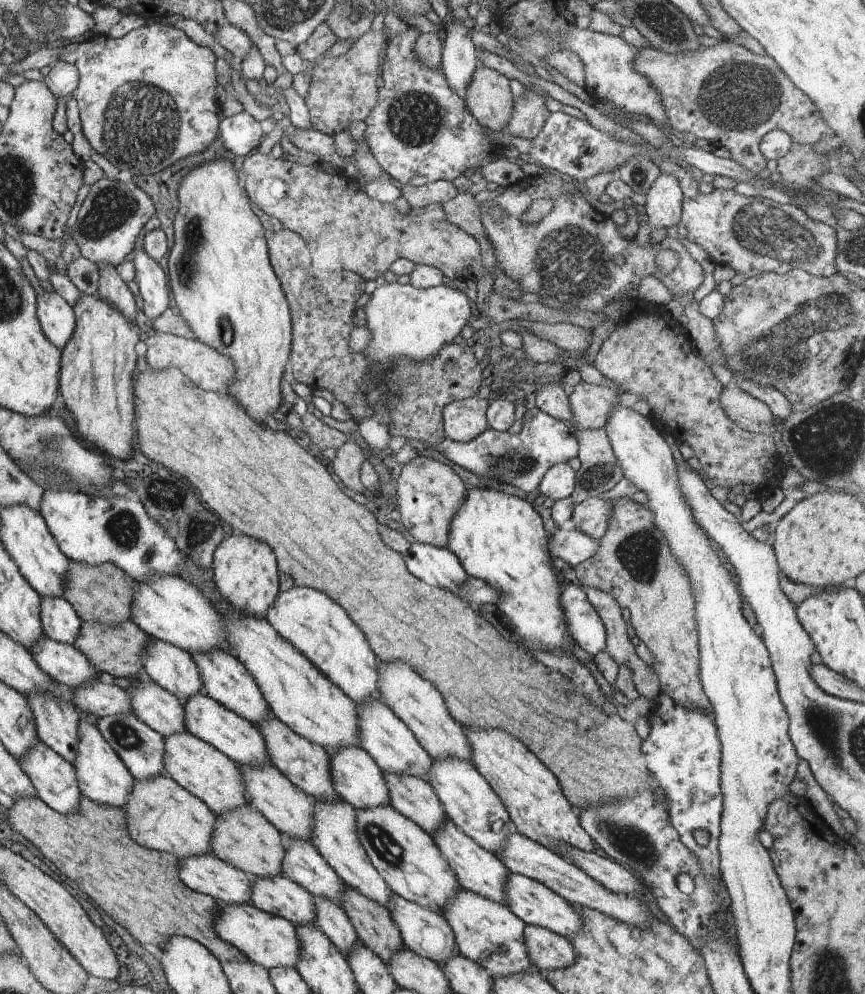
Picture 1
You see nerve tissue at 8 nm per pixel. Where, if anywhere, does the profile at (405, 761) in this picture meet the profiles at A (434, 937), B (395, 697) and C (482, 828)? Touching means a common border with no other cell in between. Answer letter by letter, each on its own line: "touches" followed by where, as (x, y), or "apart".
A: apart
B: touches (407, 727)
C: touches (429, 769)

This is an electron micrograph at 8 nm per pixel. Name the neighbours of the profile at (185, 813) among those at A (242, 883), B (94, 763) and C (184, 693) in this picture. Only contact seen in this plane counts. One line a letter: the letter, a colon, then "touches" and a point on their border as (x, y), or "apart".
A: touches (196, 855)
B: touches (130, 795)
C: apart

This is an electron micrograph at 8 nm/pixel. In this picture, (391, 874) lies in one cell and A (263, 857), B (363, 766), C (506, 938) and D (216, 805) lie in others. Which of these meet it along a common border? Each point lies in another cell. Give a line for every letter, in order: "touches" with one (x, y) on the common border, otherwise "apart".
A: apart
B: touches (374, 807)
C: touches (450, 899)
D: apart

